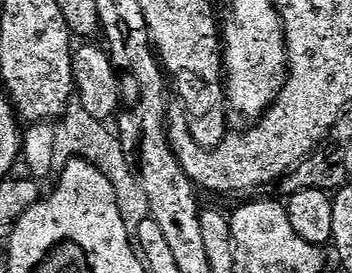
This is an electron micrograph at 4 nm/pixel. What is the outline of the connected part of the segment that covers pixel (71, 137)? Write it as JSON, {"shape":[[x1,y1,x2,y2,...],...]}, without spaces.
{"shape":[[69,106,55,124,54,157,58,161,67,161,75,157,95,165,106,177,106,181,110,181,110,185,114,185,114,197,118,201,122,221,129,233,135,233,138,225,142,225,142,221,146,221,150,217,146,189,142,189,140,179,136,175,136,168,122,149,119,134,115,130,108,131,108,126,107,122,90,117,90,113,86,113,84,107]]}

